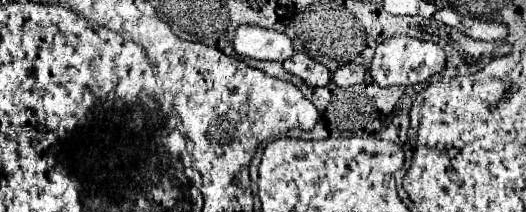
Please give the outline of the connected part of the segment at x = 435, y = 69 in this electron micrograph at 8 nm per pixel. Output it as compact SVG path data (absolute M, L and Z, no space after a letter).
M390 37L388 41L382 41L376 47L372 65L370 65L370 75L380 87L388 85L414 85L430 79L432 75L440 73L444 69L446 57L444 49L436 43L430 41L420 41L414 37Z

